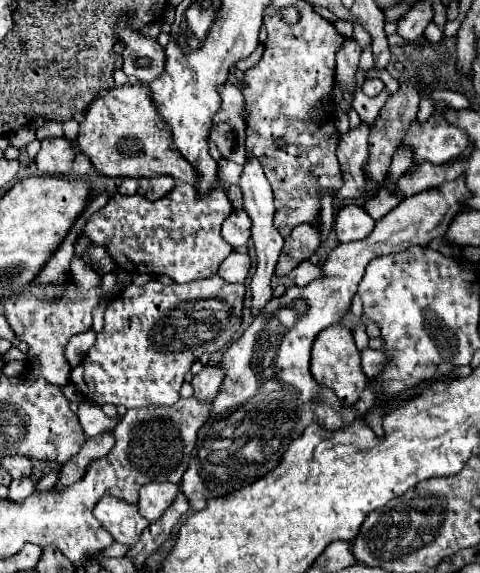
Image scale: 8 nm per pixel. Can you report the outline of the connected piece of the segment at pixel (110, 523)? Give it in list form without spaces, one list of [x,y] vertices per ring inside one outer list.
[[[110,494],[102,496],[92,510],[94,518],[108,530],[114,542],[134,546],[140,540],[142,530],[150,524],[138,510],[138,504],[130,504]]]

